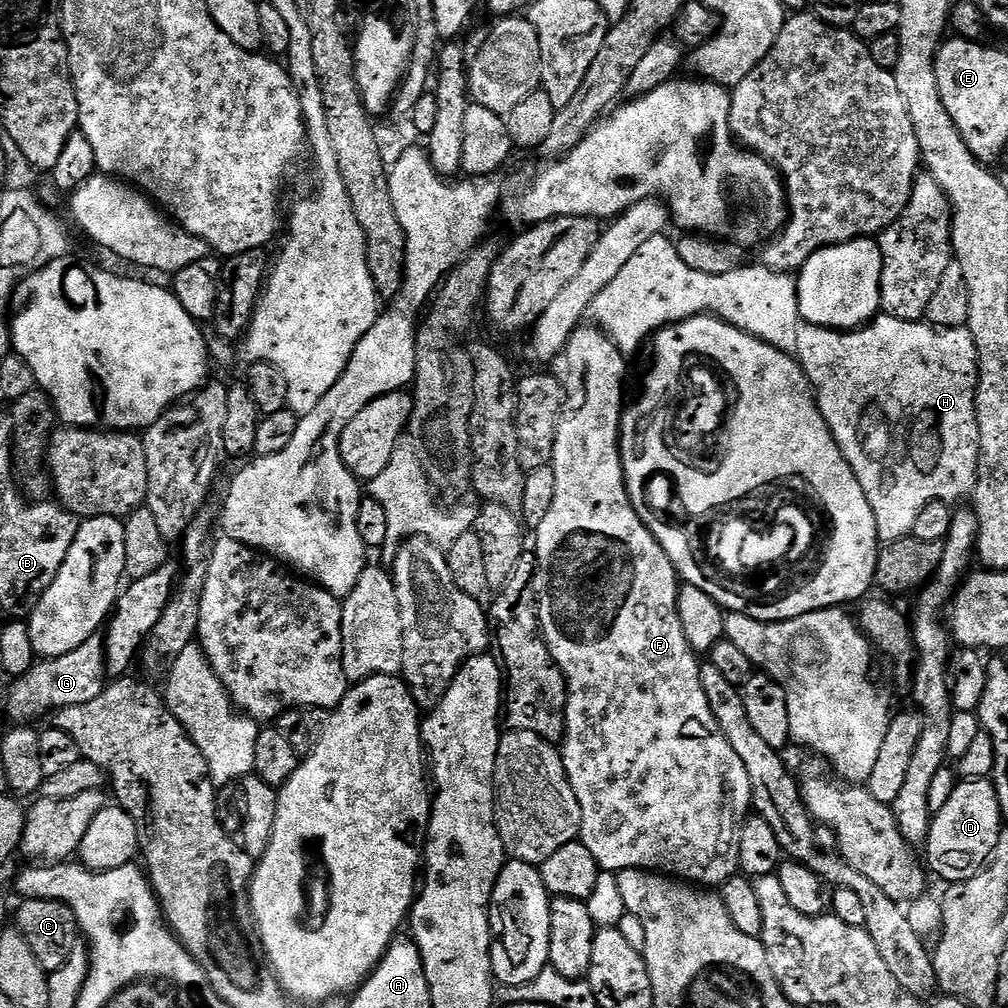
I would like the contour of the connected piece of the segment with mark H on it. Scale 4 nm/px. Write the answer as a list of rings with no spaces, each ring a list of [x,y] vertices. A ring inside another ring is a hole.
[[[883,314],[877,315],[875,320],[855,330],[823,328],[817,324],[802,322],[798,326],[798,346],[794,355],[812,384],[812,391],[816,404],[820,407],[822,418],[830,426],[833,438],[838,442],[846,462],[850,462],[850,470],[854,470],[866,494],[866,502],[870,502],[874,510],[876,534],[881,545],[887,546],[911,537],[912,527],[918,519],[922,506],[935,500],[941,500],[943,504],[955,505],[956,500],[964,500],[967,496],[969,499],[975,493],[978,454],[980,453],[980,435],[976,421],[976,380],[980,376],[980,367],[976,365],[976,343],[968,327],[933,328],[927,322],[903,320]]]

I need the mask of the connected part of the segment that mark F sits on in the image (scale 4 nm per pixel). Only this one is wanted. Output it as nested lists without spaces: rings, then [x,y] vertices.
[[[588,327],[577,328],[566,349],[569,364],[566,395],[562,414],[558,418],[558,438],[554,442],[554,458],[551,462],[554,470],[554,503],[550,506],[550,514],[546,514],[542,526],[534,530],[536,583],[542,586],[538,592],[540,630],[544,645],[548,647],[553,662],[560,667],[560,676],[566,685],[568,705],[564,711],[562,755],[568,781],[574,790],[574,798],[578,798],[578,806],[582,806],[579,839],[586,846],[586,850],[594,854],[596,863],[603,871],[615,874],[627,868],[642,868],[645,872],[667,874],[696,886],[719,886],[737,875],[740,867],[740,835],[745,820],[753,811],[750,778],[746,775],[746,766],[742,766],[742,758],[734,754],[730,742],[726,742],[726,738],[718,730],[714,714],[710,714],[710,702],[706,702],[706,693],[702,691],[701,661],[697,653],[692,651],[690,642],[686,642],[686,634],[682,631],[682,618],[678,618],[678,594],[682,584],[678,579],[677,570],[654,538],[654,534],[650,534],[642,518],[638,518],[628,497],[628,487],[624,481],[624,463],[620,457],[620,418],[626,407],[624,379],[628,376],[629,361],[603,328]]]

